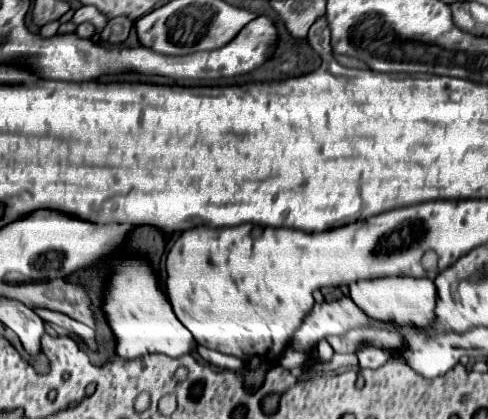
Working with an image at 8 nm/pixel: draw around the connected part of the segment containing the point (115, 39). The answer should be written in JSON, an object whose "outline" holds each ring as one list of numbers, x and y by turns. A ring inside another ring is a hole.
{"outline":[[128,16,112,18,112,20,108,22,108,26,104,28,104,32,100,34,100,38,106,40,106,42,112,42,114,45,121,44,128,38,132,26,134,26,134,20,130,20]]}

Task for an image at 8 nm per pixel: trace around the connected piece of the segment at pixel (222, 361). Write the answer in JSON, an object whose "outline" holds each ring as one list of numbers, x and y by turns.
{"outline":[[198,346,198,354,200,354,206,362,210,362,210,364,214,364,214,366,218,366,218,368,224,368,224,370,240,370,240,368,244,368,244,362,238,360,236,356,228,356,228,354,222,354,222,352,204,348,204,346]]}

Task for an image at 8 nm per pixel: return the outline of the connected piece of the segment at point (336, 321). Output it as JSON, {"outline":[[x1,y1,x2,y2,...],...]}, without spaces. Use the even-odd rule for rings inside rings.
{"outline":[[348,296,340,298,340,300,332,300,332,302,322,302,322,304,314,304,314,308,308,312,306,320,302,320,300,328,294,332,288,348,292,350,300,350,300,352,310,352,320,340,328,338,328,336,342,336,354,328,380,328,380,330,388,330,388,332,396,332,402,330,402,326,394,324,394,322,380,322,380,320,372,320,370,316,366,316,366,312,362,312,354,300,350,300]]}

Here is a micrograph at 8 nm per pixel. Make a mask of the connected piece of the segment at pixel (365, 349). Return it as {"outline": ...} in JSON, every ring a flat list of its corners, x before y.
{"outline":[[370,344,362,346,356,354,360,360,360,368,377,369,392,358,392,354,388,350,382,350,382,348,376,348]]}

